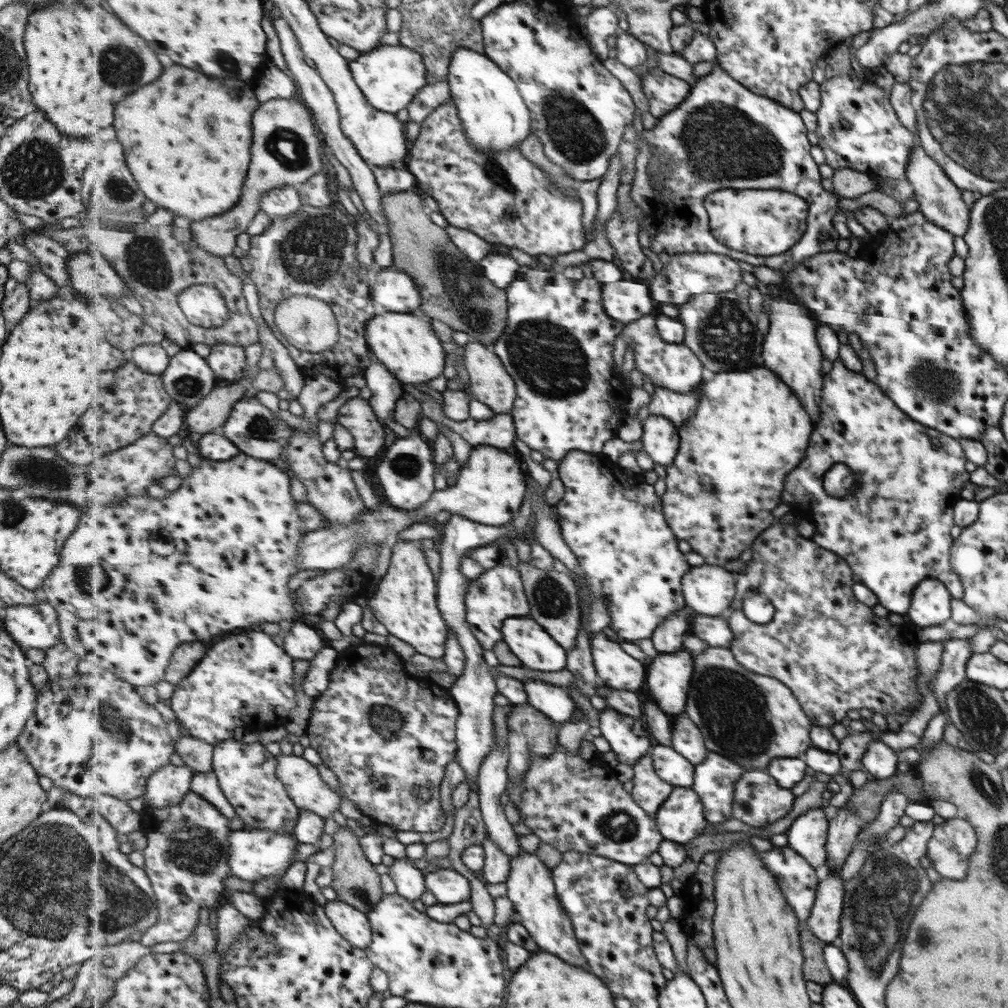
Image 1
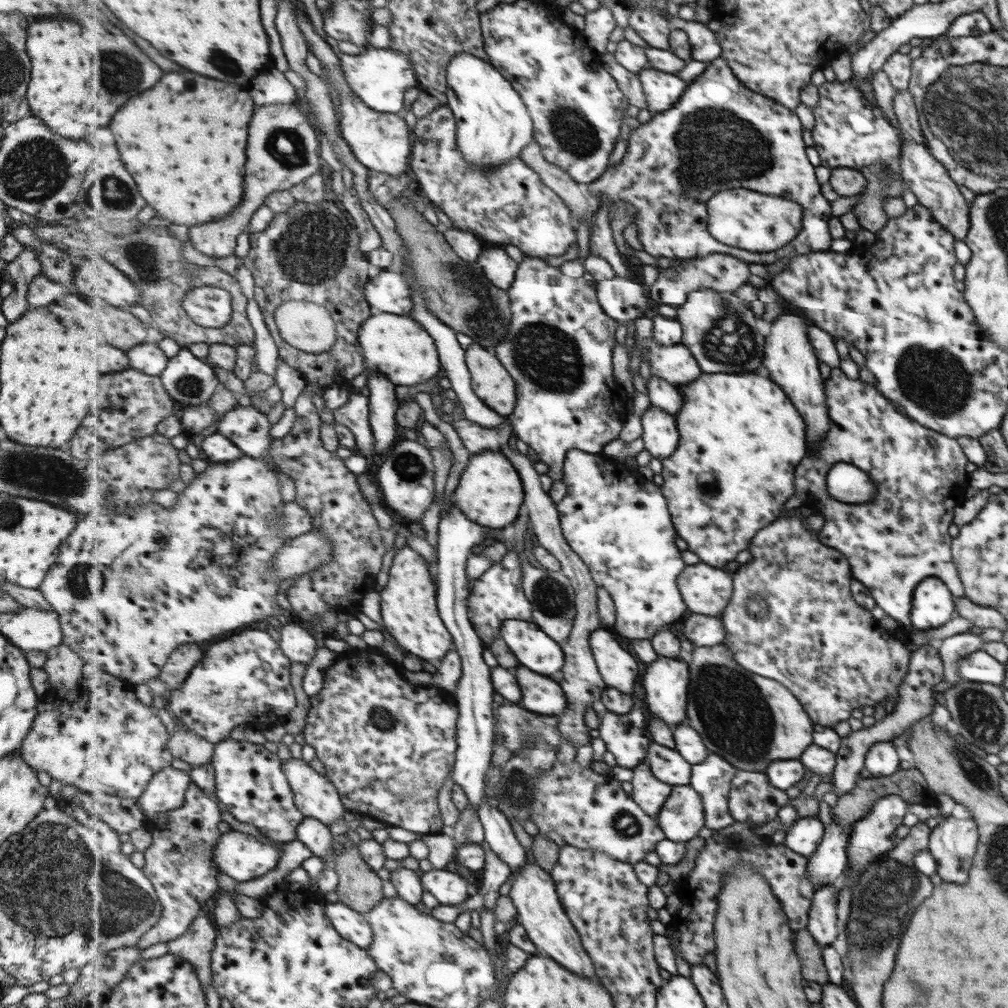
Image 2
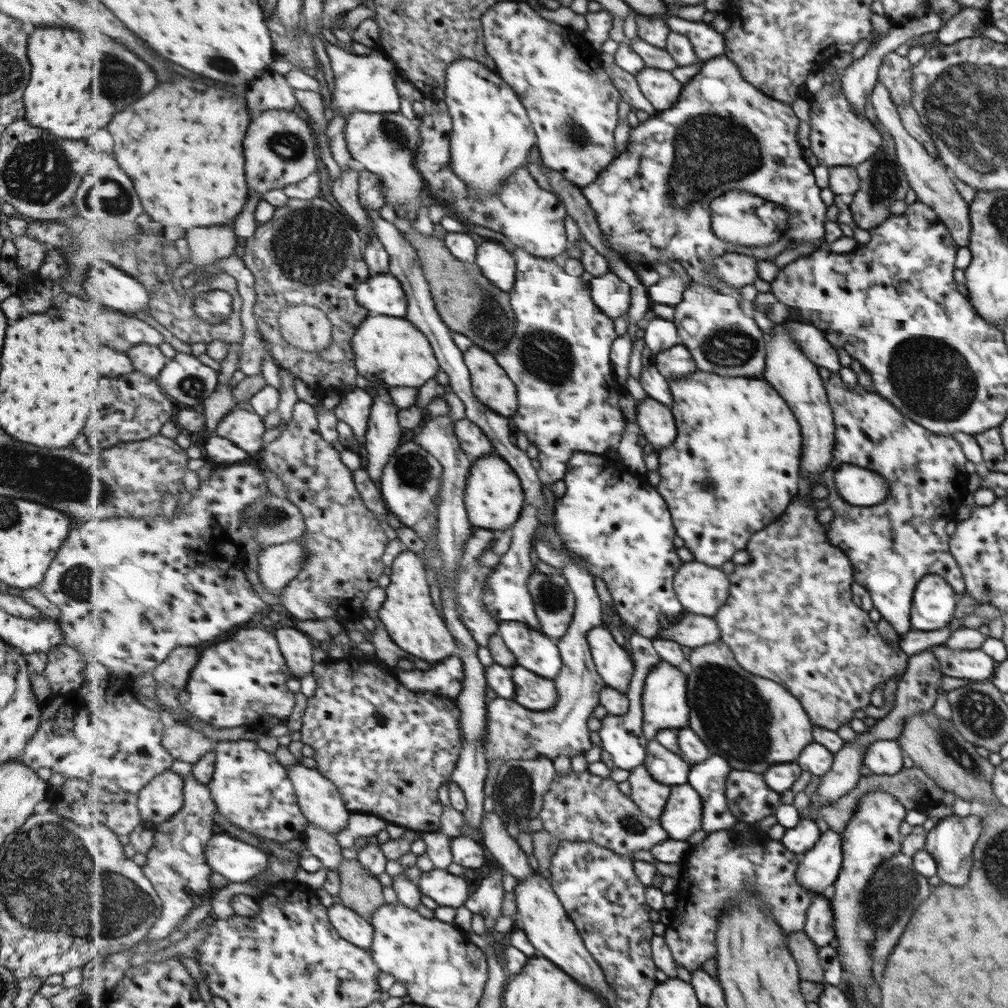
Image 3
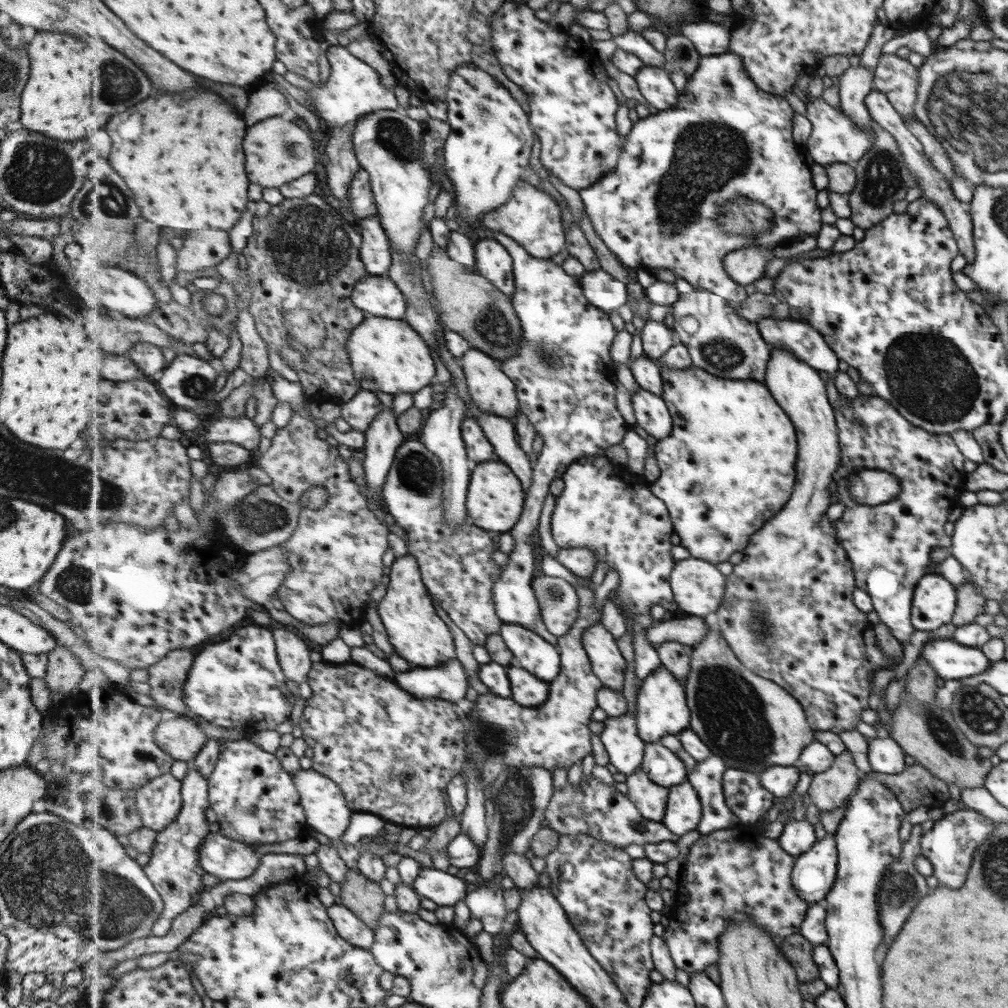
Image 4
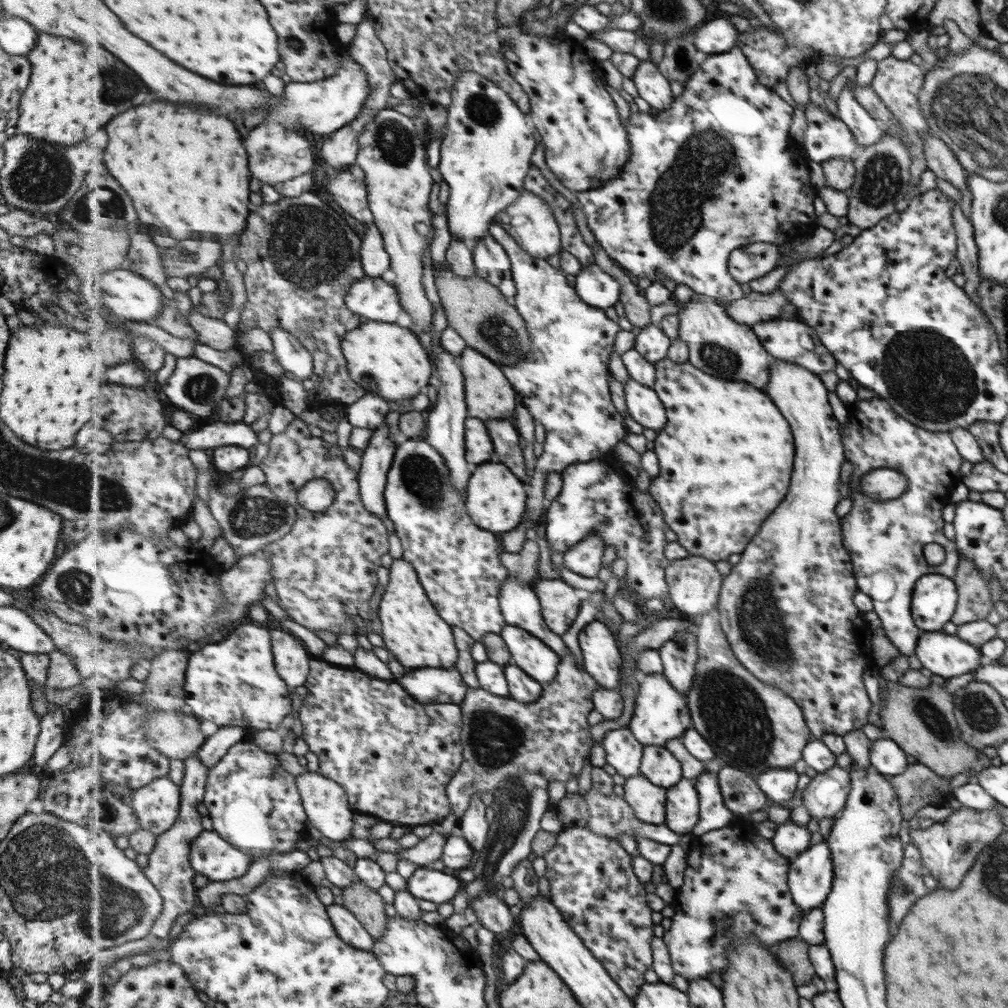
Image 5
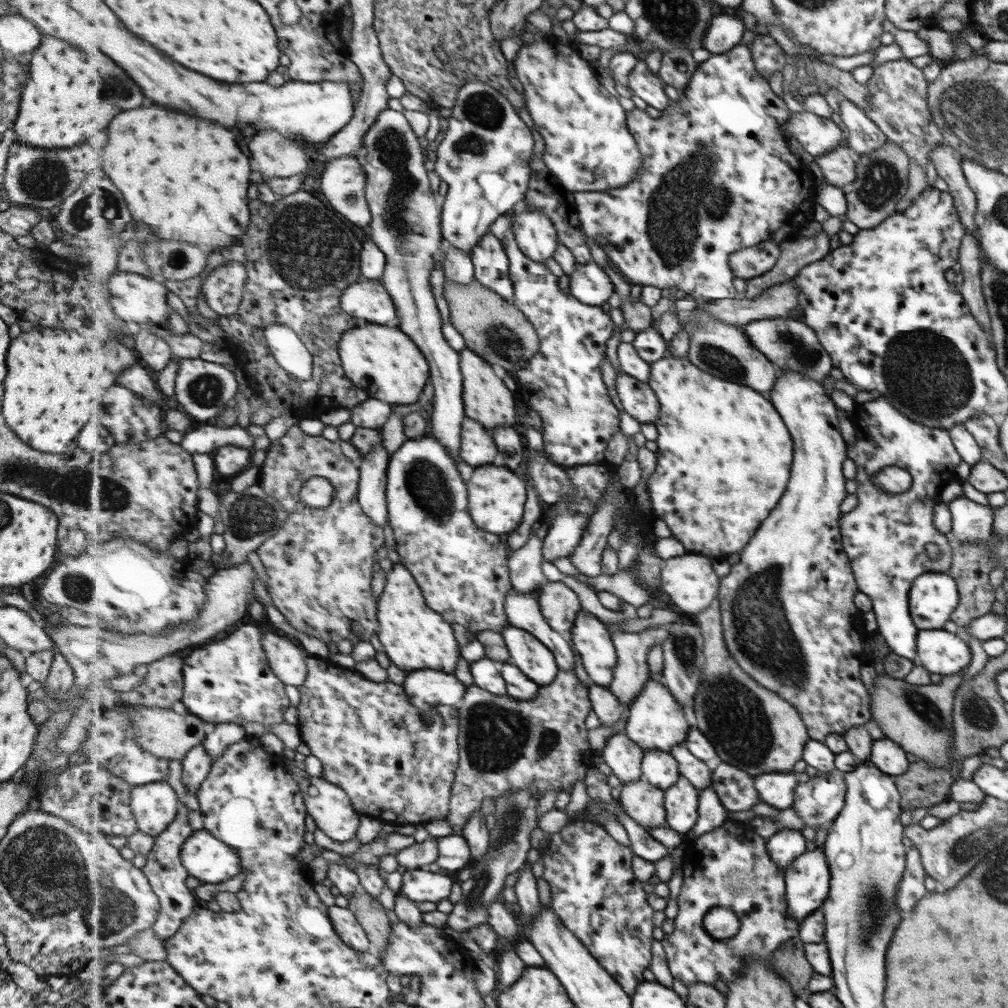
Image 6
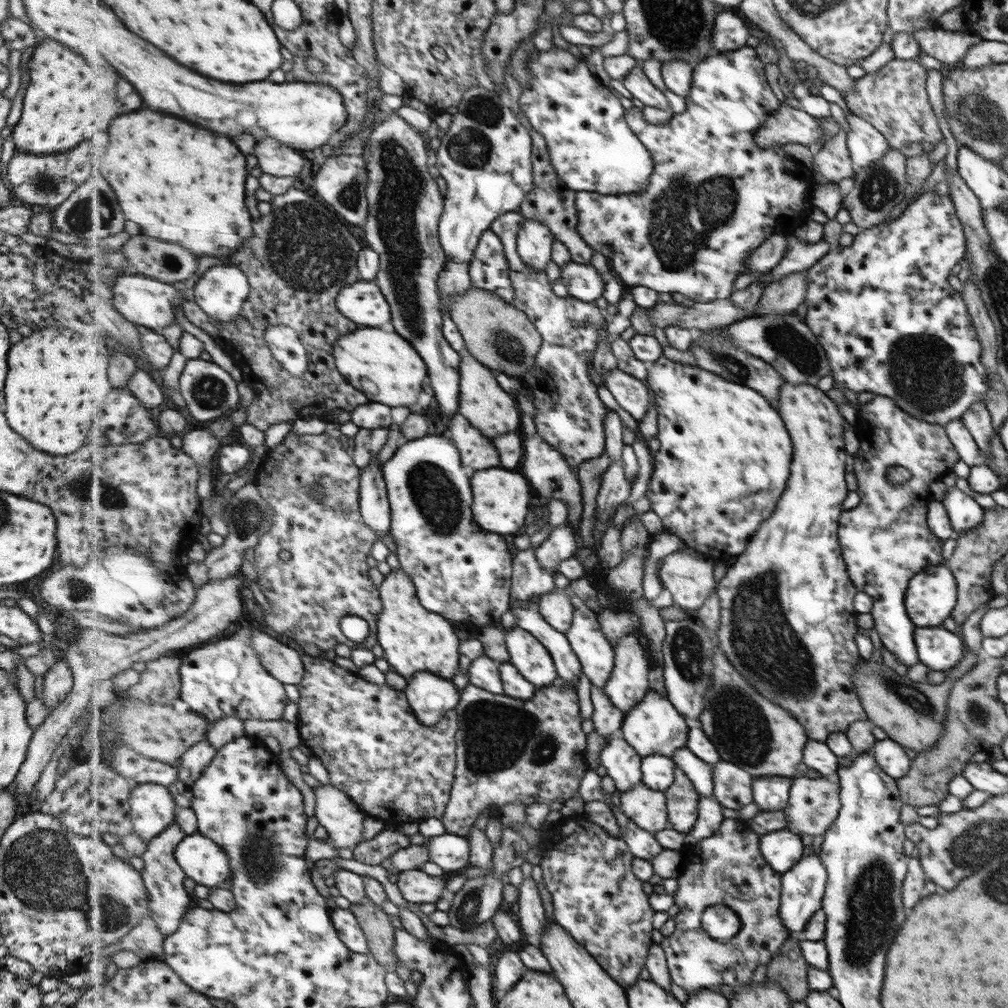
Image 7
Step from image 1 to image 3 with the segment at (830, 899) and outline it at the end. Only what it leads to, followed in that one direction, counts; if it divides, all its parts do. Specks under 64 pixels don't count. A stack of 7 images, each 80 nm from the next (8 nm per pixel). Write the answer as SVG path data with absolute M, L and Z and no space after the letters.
M827 894L813 896L813 902L806 911L806 924L802 928L816 947L825 946L834 939L834 914Z

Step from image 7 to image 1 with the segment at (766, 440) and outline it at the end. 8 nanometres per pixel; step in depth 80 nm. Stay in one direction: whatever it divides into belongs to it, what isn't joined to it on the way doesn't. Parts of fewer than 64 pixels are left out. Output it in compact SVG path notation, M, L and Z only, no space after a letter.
M764 366L751 368L751 370L745 370L745 372L716 373L716 376L713 378L707 377L707 381L704 380L699 387L702 388L702 400L700 400L700 405L698 410L696 410L696 416L690 418L679 428L682 442L674 464L666 468L667 475L665 479L667 488L665 494L662 495L662 499L667 522L670 524L673 532L681 540L687 541L693 551L701 553L707 559L707 564L723 567L729 560L743 556L743 552L747 552L747 548L753 548L758 533L775 523L769 512L779 504L779 492L783 490L783 486L779 486L779 480L783 480L785 474L789 470L793 470L801 462L801 458L805 456L809 434L811 434L811 420L809 420L807 412L801 408L801 404L795 398L795 394L777 378L774 372L771 372L771 369Z

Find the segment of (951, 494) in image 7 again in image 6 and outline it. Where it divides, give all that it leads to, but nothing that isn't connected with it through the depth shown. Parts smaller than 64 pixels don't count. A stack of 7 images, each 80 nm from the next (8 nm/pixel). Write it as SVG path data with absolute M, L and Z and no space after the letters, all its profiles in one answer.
M962 495L949 502L948 509L951 513L949 532L960 543L983 543L991 539L994 522L992 507L977 504Z

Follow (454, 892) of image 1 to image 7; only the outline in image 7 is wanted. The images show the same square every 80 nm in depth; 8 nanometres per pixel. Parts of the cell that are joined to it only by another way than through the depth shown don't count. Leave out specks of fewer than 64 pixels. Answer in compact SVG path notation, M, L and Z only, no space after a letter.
M422 869L400 871L398 878L398 887L403 896L411 902L411 905L417 905L423 902L439 902L448 881L440 876L429 876Z

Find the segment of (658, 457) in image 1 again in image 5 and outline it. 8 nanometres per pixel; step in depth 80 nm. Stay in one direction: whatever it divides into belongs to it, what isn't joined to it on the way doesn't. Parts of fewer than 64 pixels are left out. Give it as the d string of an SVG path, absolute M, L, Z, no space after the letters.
M633 378L623 384L631 417L644 428L650 428L657 434L664 430L668 416L666 406L658 392Z

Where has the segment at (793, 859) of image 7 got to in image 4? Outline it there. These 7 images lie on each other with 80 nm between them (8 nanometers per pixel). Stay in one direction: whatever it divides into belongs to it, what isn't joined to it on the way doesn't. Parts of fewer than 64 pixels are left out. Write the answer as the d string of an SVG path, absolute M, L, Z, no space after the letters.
M790 819L783 825L781 834L776 839L786 853L794 858L801 855L802 852L809 851L811 844L815 842L813 826L805 819L800 821Z

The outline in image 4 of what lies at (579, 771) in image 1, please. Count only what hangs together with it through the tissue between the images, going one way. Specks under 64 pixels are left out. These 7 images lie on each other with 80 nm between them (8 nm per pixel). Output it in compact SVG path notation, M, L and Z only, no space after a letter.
M593 776L579 784L569 782L565 788L554 790L545 816L549 826L560 836L588 834L619 848L626 848L631 842L641 845L657 844L677 838L667 825L647 820L634 807L634 801L627 794L622 794L615 786L599 782Z

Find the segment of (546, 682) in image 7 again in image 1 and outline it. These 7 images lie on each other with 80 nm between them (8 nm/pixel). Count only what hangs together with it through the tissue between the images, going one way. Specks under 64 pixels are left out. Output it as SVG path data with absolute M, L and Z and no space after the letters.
M533 616L513 617L503 625L504 641L525 667L559 672L568 664L568 652Z

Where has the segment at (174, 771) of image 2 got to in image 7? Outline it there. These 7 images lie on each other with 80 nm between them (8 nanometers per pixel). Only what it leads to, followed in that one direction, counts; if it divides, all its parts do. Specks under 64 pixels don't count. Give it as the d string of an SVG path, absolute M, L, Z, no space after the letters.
M161 784L134 785L131 796L134 832L147 842L175 822L177 802L170 789Z

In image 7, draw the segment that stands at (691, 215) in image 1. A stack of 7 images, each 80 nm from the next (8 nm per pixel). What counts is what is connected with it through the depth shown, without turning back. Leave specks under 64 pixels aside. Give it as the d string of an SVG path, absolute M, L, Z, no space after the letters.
M747 45L732 51L716 52L695 64L693 84L687 99L688 107L685 112L681 114L673 113L671 121L658 125L649 124L638 107L631 107L626 111L625 119L631 130L642 140L642 143L646 145L647 150L653 157L655 172L651 176L651 184L645 187L645 192L637 194L599 196L595 192L579 191L577 194L577 208L580 216L580 227L577 227L577 231L591 248L602 252L608 258L614 276L619 278L628 289L636 286L648 286L657 290L657 292L684 294L695 303L709 303L719 299L729 299L729 296L735 290L733 282L741 274L748 272L750 268L748 268L746 260L752 255L755 248L759 247L759 244L769 239L771 235L790 234L795 226L801 225L803 214L809 212L809 182L799 180L797 174L793 174L791 170L787 170L787 166L783 166L787 156L783 154L782 144L777 143L763 148L756 143L756 130L780 106L779 100L771 94L771 90L765 82L763 66L761 66L761 60L758 59L757 52L755 52L755 47Z

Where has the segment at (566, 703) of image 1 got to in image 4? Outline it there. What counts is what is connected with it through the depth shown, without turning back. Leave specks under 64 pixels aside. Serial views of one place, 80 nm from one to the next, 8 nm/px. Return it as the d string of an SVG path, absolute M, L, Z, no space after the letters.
M516 663L509 667L509 680L513 689L512 698L527 707L539 707L549 700L550 684L539 680L525 668L515 668Z

